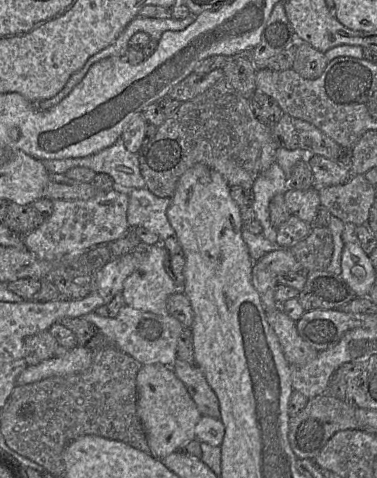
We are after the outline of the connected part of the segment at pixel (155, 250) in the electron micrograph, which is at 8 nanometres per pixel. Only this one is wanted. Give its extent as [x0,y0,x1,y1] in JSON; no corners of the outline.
[121,243,179,315]

